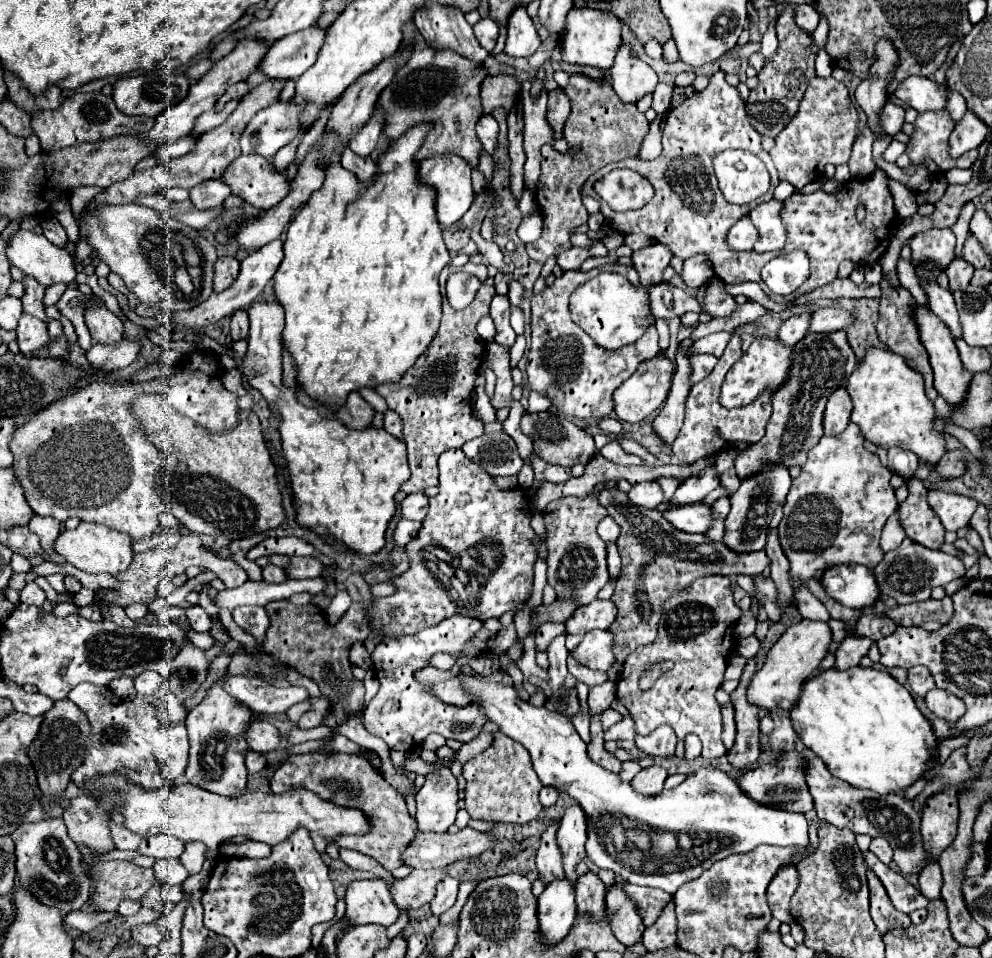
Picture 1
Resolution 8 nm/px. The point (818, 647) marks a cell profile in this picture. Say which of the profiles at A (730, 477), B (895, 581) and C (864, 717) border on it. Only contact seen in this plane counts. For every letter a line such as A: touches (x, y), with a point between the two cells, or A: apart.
A: apart
B: apart
C: touches (801, 690)

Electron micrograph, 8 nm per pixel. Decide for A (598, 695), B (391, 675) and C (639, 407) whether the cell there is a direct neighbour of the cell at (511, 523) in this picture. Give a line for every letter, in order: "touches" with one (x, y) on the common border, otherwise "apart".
A: apart
B: touches (435, 624)
C: apart

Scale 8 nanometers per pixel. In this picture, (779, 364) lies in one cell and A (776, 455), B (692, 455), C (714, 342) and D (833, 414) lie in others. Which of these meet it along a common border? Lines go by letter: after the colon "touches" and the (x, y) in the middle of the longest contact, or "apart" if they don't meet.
A: touches (788, 371)
B: touches (723, 382)
C: apart
D: apart

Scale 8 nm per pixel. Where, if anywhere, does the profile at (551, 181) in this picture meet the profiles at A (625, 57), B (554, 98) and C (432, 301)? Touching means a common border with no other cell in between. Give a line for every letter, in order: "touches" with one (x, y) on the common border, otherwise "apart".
A: touches (618, 95)
B: touches (570, 109)
C: apart

